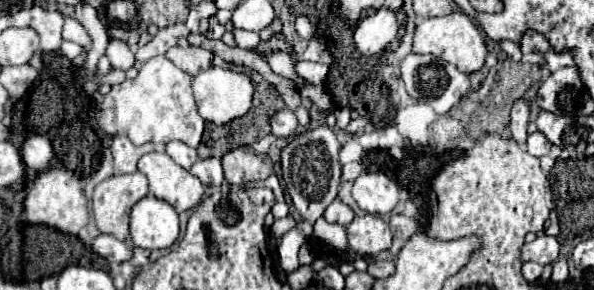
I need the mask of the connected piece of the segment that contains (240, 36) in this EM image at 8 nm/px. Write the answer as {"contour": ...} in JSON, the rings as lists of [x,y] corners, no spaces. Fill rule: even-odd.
{"contour":[[[234,28],[232,34],[234,34],[236,44],[238,44],[240,48],[244,48],[244,50],[256,50],[256,46],[258,46],[258,42],[260,42],[260,36],[258,36],[256,32],[246,32],[246,30]]]}

